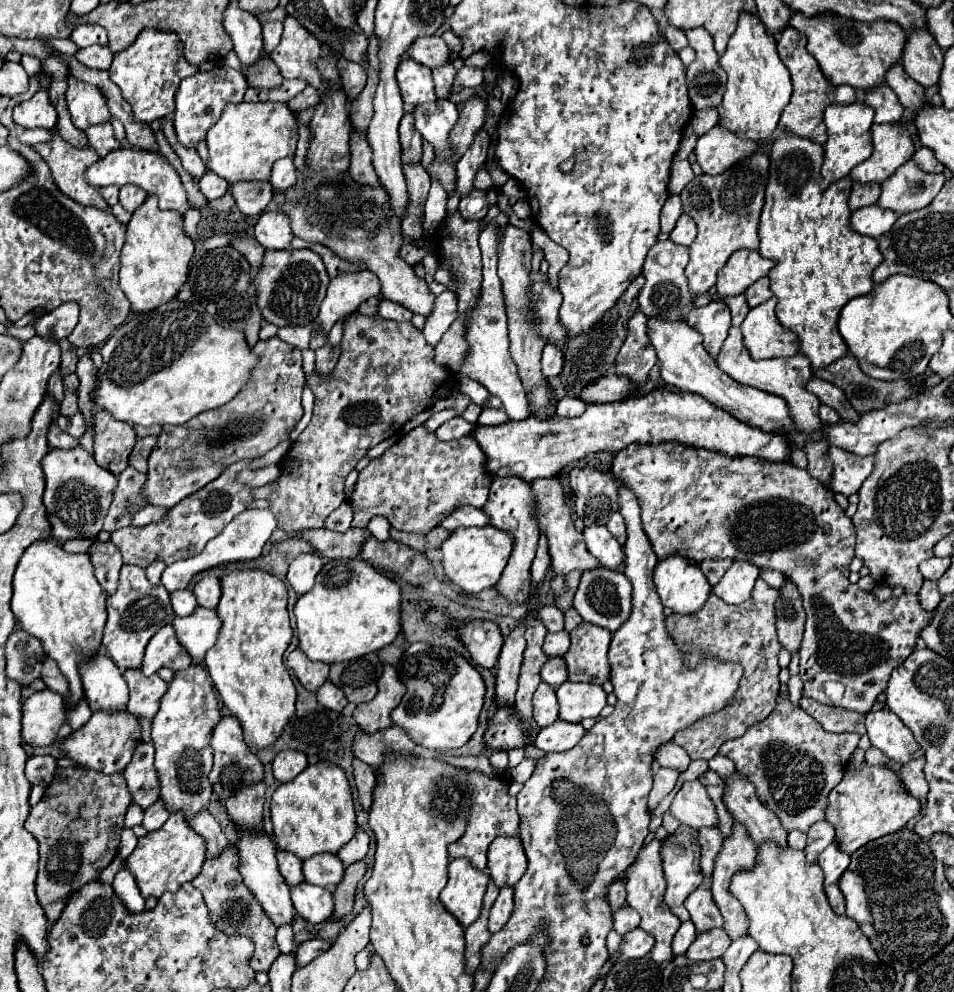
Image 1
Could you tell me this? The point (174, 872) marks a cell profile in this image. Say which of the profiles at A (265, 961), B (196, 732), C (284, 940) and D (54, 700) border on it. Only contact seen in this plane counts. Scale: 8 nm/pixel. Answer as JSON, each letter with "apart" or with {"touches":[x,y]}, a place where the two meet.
{"A":{"touches":[200,871]},"B":{"touches":[182,812]},"C":"apart","D":"apart"}

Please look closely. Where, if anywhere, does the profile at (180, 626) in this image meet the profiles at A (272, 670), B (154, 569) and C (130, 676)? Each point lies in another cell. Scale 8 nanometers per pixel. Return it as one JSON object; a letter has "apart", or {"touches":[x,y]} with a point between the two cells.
{"A":{"touches":[218,635]},"B":"apart","C":"apart"}

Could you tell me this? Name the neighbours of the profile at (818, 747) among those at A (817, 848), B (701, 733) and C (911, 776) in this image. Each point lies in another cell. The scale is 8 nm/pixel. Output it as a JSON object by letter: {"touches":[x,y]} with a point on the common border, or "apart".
{"A":{"touches":[814,823]},"B":{"touches":[749,726]},"C":"apart"}

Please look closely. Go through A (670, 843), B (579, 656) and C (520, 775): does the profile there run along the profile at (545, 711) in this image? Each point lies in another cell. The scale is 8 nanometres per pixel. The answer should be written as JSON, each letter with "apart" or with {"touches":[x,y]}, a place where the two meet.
{"A":"apart","B":"apart","C":"apart"}

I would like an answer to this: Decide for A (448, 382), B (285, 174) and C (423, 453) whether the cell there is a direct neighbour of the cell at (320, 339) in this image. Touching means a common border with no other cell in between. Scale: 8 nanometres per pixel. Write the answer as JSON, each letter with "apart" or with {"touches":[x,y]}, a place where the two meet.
{"A":{"touches":[349,314]},"B":"apart","C":"apart"}

